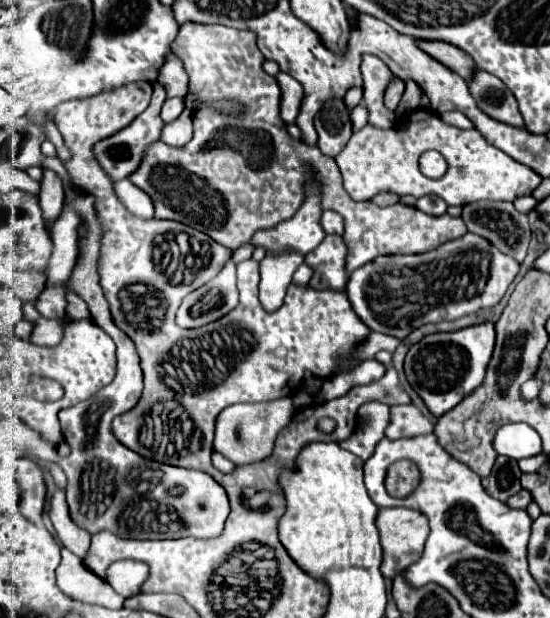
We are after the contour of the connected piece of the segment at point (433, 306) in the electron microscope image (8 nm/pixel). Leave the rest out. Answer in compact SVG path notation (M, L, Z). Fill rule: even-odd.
M467 232L463 238L417 256L379 256L379 260L351 272L347 296L367 328L403 340L423 324L457 320L495 306L517 272L519 262L515 258L507 258L507 254L495 250L487 238Z

